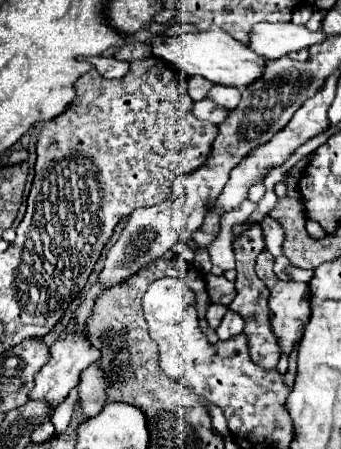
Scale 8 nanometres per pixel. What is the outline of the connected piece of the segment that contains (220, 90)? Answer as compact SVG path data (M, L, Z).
M214 85L212 91L208 93L208 97L210 97L216 105L220 105L220 107L224 107L224 109L228 109L228 111L236 109L236 105L240 103L240 91L234 89L234 87Z

